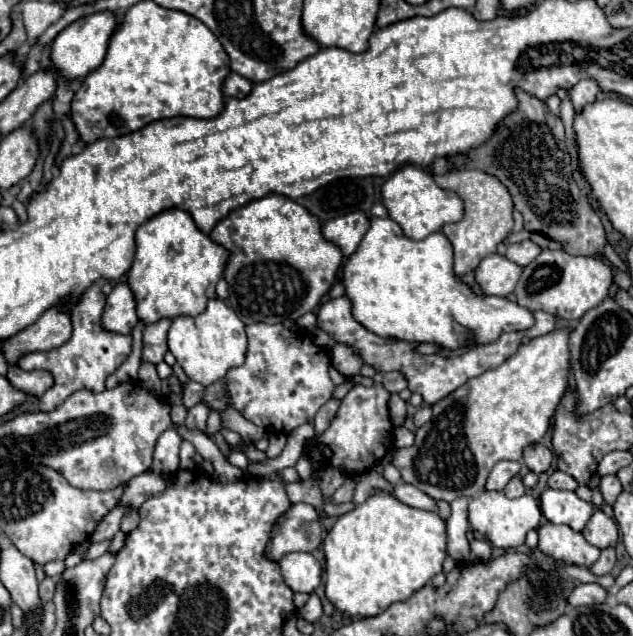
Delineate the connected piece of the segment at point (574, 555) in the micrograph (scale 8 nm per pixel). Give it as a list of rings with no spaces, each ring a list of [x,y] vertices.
[[[549,522],[539,528],[539,550],[557,560],[563,560],[565,564],[585,568],[591,568],[601,554],[601,550],[589,544],[581,532],[575,532],[569,526],[555,526]]]

